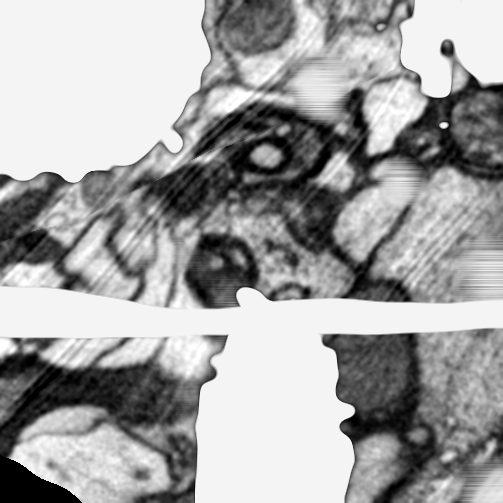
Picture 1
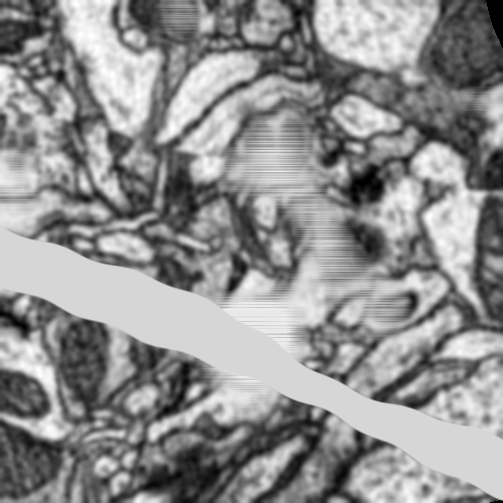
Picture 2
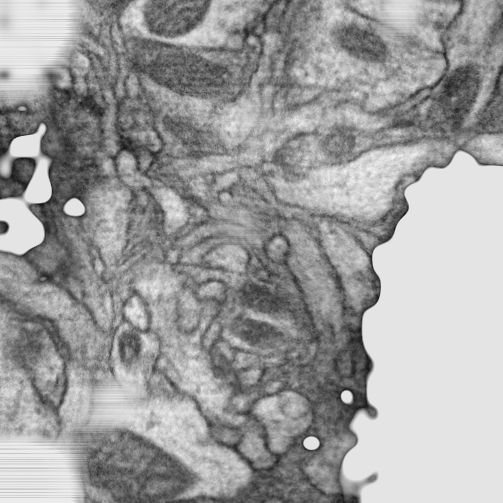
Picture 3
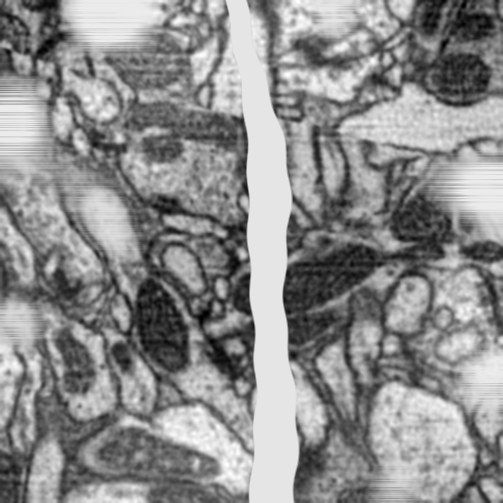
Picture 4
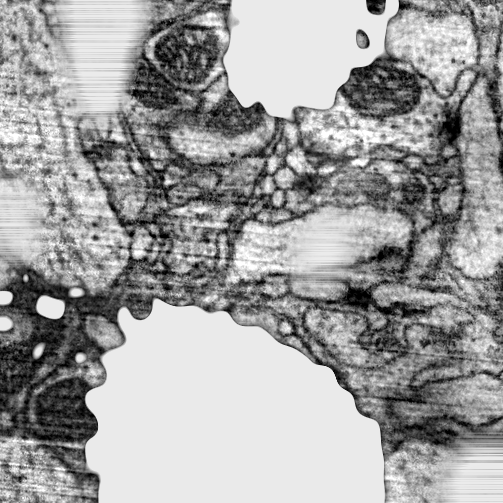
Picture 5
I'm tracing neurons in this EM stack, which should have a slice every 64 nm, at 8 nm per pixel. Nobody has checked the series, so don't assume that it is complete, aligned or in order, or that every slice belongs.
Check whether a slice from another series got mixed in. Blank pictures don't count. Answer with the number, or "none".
1

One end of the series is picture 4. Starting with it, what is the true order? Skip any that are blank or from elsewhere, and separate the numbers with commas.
4, 2, 3, 5

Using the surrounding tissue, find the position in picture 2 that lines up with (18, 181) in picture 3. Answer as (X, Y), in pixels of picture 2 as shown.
(225, 489)

